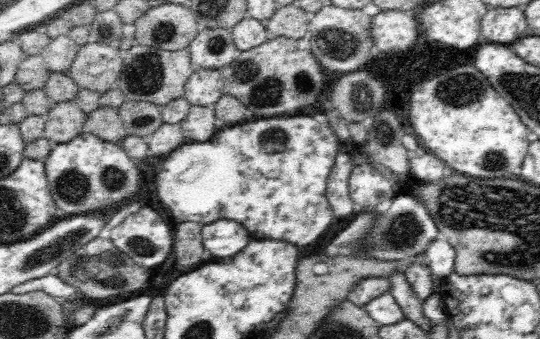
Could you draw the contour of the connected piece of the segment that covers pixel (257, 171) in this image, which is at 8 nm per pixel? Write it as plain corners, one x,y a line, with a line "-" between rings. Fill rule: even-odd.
292,114
292,118
256,118
255,120
241,123
240,125
232,126
232,128
222,128
220,134
216,134
212,140
208,142
198,142
198,144
188,144
182,148
176,148
169,152
162,162
162,170
156,174
156,194
160,198
160,204
164,206
162,212
170,214
172,218
176,218
178,222
197,222
202,225
210,224
214,220
220,218
228,218
228,220
236,220
240,224
244,224
252,234
252,238
262,239
282,239
288,242
296,243
296,245
307,246
313,244
332,224
335,216
333,215
330,203
327,199
327,182
329,181
330,173
332,172
336,157
340,153
338,145
340,139
334,131
330,129
328,124
317,122
314,117
302,114

